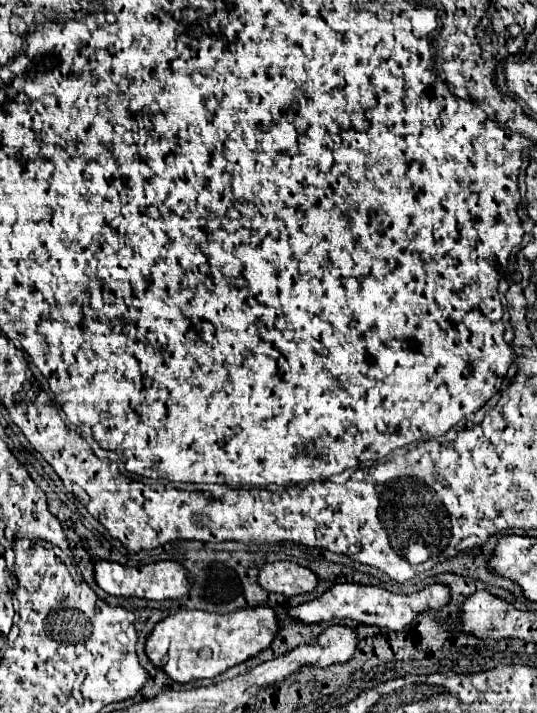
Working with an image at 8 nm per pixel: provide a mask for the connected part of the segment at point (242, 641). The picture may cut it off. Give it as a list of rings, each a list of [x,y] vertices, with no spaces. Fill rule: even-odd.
[[[268,606],[256,610],[236,610],[236,614],[220,616],[200,610],[182,610],[160,620],[146,638],[146,656],[170,680],[188,684],[192,680],[214,678],[228,668],[266,650],[278,632],[276,614]]]

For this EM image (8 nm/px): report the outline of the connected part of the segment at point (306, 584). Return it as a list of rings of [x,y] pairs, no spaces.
[[[274,562],[274,564],[266,564],[260,570],[258,584],[268,592],[298,596],[312,592],[318,586],[318,578],[314,572],[294,562]]]

